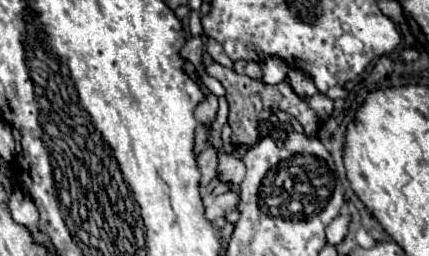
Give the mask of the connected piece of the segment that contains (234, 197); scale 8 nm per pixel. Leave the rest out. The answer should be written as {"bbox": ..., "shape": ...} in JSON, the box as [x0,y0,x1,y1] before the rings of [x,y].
{"bbox":[206,190,238,222],"shape":[[[228,190],[228,192],[216,196],[216,198],[206,206],[206,218],[208,218],[210,222],[214,222],[216,218],[232,212],[232,210],[236,208],[236,204],[238,204],[238,194],[234,194],[234,192]]]}

